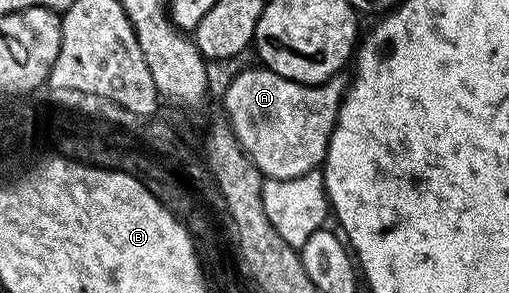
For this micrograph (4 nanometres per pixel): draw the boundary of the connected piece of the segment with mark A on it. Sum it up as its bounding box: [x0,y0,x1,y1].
[224,66,340,180]

